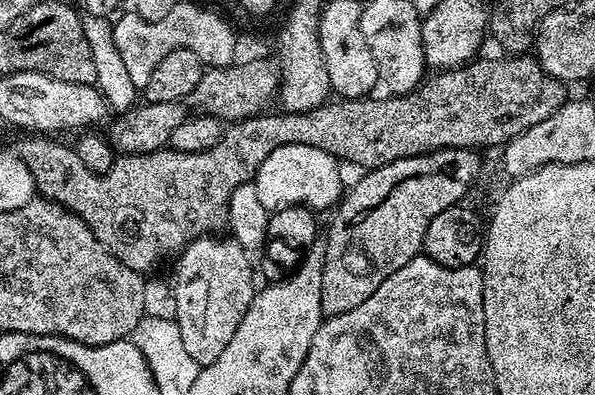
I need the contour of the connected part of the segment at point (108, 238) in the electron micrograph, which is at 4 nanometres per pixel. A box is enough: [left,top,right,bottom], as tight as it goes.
[16,55,567,275]

